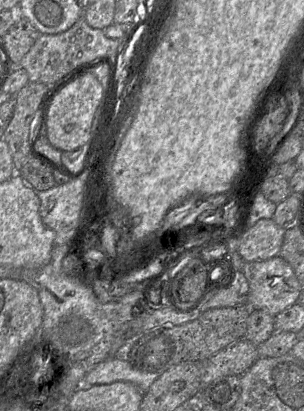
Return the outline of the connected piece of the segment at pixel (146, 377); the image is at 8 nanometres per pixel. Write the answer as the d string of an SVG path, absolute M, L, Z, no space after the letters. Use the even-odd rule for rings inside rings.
M114 356L92 367L79 388L124 381L134 384L145 393L161 373L147 372L134 367L125 357Z

